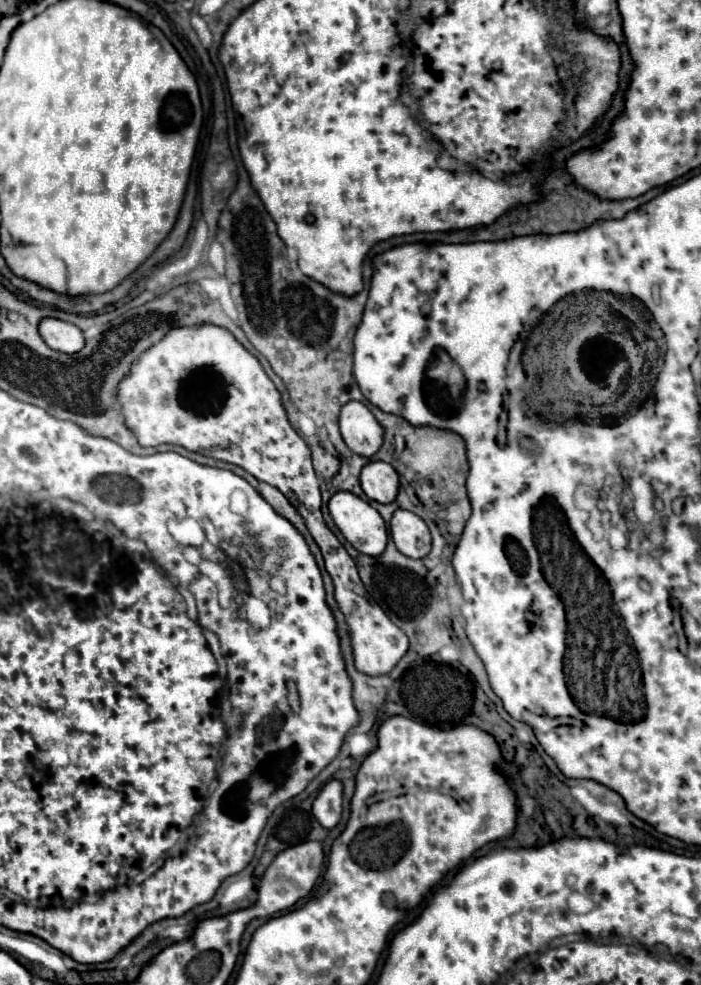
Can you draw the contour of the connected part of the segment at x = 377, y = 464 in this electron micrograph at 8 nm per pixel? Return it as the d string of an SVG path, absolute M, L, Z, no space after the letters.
M371 461L361 471L361 487L365 495L379 503L393 503L399 489L395 469L385 461Z

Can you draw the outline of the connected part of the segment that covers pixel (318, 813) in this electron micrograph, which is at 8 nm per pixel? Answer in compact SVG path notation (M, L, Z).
M331 779L321 787L319 795L313 801L313 815L327 829L333 829L341 819L341 793L341 783Z

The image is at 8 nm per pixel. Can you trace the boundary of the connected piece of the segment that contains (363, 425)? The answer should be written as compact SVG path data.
M349 401L341 407L341 437L345 445L363 457L371 457L383 443L383 427L361 401Z

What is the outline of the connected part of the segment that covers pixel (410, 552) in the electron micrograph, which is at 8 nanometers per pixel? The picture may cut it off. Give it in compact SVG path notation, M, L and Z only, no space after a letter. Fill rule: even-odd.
M405 509L395 511L391 519L391 537L397 549L411 559L421 559L431 549L429 527L421 517Z

